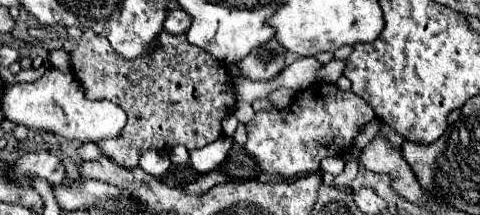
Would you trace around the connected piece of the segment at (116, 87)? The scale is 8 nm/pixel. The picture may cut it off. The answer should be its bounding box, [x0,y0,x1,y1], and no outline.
[71,31,235,169]

